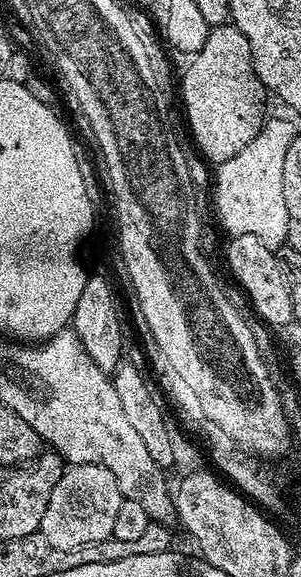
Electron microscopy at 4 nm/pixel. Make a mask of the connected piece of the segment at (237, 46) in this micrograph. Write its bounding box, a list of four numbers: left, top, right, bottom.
[181,25,267,165]

